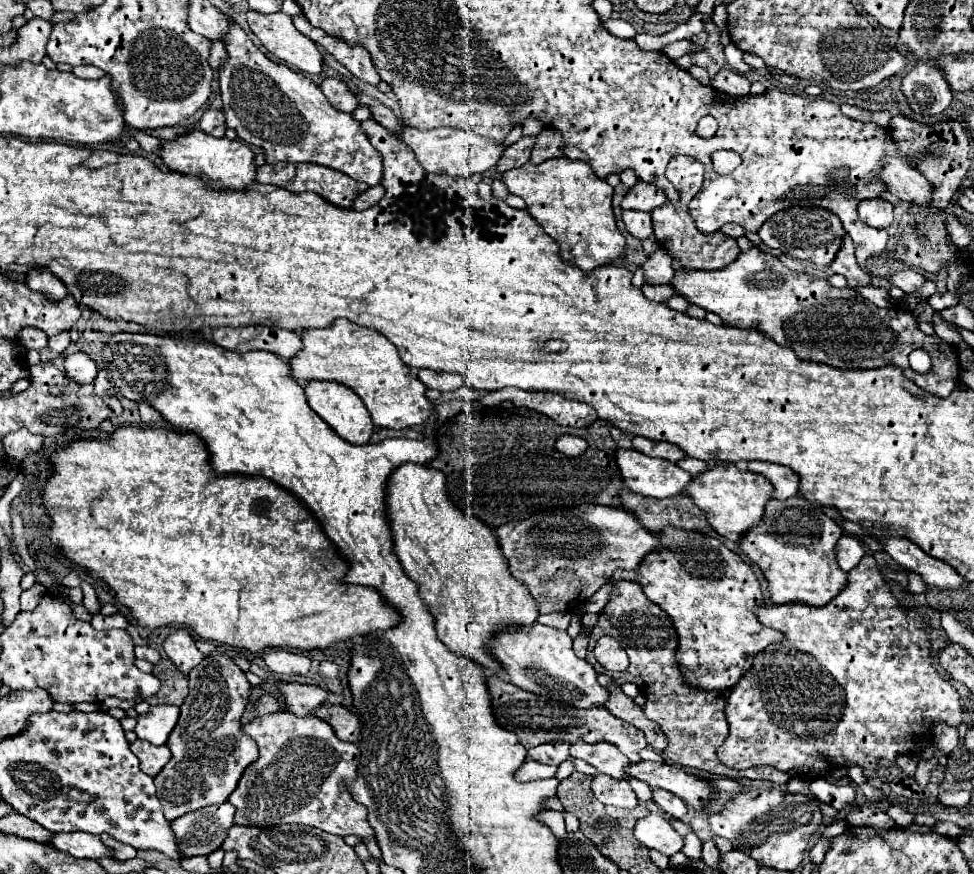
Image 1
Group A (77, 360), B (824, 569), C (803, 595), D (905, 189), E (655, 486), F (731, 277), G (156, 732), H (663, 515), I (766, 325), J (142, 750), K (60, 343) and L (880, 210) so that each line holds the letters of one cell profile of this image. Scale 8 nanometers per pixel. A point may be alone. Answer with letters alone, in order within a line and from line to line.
A
B C
D
E
F I
G
H
J
K
L

